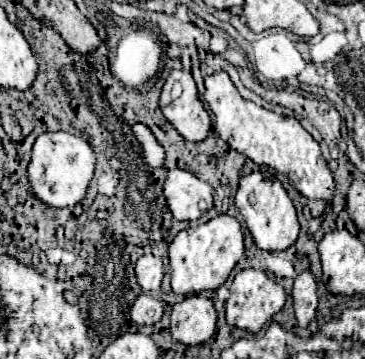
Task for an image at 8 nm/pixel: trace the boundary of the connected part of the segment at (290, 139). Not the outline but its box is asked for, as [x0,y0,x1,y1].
[204,70,334,200]

